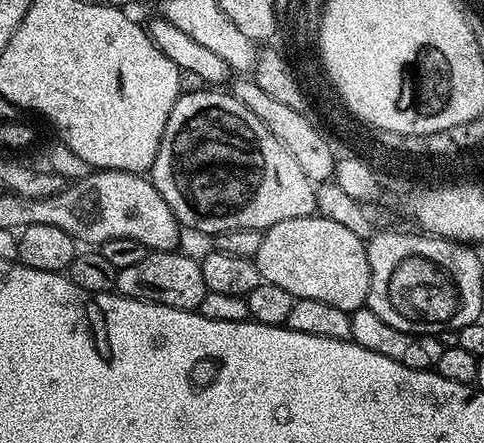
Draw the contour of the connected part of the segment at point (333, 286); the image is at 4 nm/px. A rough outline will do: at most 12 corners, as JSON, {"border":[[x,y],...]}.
{"border":[[320,215],[262,232],[267,284],[351,313],[368,298],[366,244]]}

